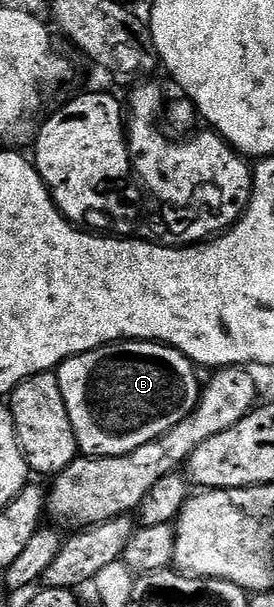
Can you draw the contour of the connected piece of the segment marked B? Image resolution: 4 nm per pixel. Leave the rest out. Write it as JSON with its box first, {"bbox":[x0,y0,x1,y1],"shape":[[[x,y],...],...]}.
{"bbox":[57,341,201,459],"shape":[[[120,341],[117,343],[108,343],[105,347],[98,347],[92,351],[86,351],[80,355],[74,355],[72,359],[66,359],[65,362],[59,364],[57,374],[59,384],[61,385],[61,397],[65,397],[65,409],[69,409],[69,421],[73,421],[73,433],[77,437],[77,445],[80,452],[84,456],[94,457],[97,459],[112,459],[118,455],[128,455],[133,453],[133,449],[141,449],[141,445],[145,445],[154,439],[160,439],[169,429],[173,429],[173,425],[181,422],[186,415],[191,414],[191,410],[199,402],[201,394],[201,379],[195,376],[196,368],[190,359],[175,347],[169,347],[166,343],[156,343],[154,341]]]}

